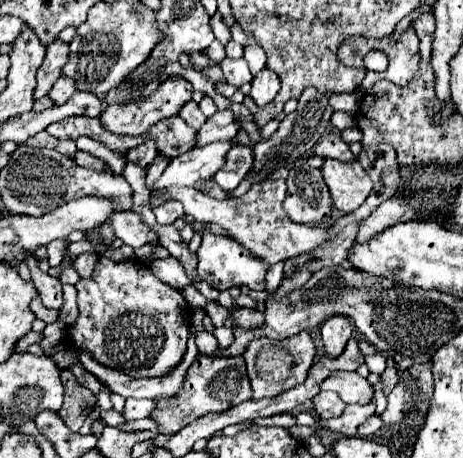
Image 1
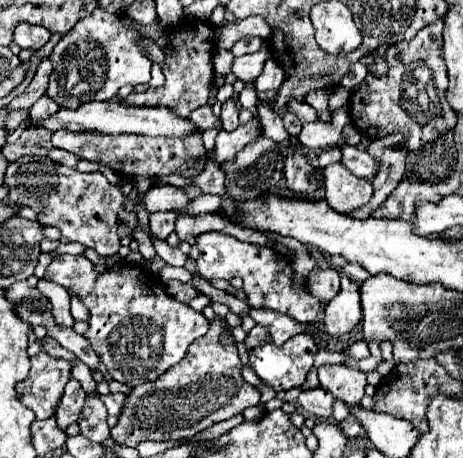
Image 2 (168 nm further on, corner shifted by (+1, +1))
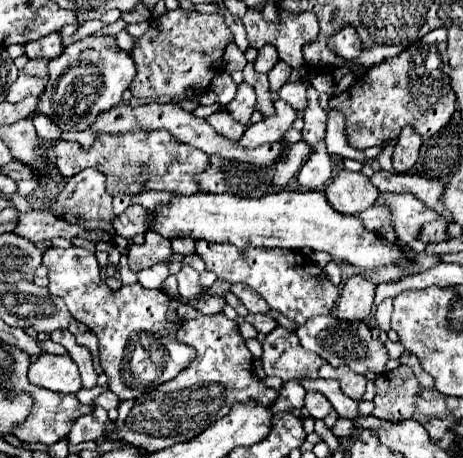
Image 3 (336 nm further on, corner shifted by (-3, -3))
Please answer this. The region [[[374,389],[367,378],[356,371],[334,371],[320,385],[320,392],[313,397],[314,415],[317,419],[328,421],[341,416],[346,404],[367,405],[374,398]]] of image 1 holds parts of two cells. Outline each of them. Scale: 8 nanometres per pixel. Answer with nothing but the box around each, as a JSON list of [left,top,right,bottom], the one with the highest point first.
[[320,371,374,405],[312,390,346,421]]

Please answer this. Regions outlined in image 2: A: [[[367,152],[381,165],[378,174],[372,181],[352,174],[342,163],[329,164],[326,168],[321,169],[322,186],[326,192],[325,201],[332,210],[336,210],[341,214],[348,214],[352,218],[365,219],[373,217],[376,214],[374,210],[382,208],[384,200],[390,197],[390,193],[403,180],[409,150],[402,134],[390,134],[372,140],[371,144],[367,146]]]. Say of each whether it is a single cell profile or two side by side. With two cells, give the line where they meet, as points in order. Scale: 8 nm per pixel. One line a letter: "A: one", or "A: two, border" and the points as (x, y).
A: two, border (371, 181), (372, 193), (369, 200), (349, 215)

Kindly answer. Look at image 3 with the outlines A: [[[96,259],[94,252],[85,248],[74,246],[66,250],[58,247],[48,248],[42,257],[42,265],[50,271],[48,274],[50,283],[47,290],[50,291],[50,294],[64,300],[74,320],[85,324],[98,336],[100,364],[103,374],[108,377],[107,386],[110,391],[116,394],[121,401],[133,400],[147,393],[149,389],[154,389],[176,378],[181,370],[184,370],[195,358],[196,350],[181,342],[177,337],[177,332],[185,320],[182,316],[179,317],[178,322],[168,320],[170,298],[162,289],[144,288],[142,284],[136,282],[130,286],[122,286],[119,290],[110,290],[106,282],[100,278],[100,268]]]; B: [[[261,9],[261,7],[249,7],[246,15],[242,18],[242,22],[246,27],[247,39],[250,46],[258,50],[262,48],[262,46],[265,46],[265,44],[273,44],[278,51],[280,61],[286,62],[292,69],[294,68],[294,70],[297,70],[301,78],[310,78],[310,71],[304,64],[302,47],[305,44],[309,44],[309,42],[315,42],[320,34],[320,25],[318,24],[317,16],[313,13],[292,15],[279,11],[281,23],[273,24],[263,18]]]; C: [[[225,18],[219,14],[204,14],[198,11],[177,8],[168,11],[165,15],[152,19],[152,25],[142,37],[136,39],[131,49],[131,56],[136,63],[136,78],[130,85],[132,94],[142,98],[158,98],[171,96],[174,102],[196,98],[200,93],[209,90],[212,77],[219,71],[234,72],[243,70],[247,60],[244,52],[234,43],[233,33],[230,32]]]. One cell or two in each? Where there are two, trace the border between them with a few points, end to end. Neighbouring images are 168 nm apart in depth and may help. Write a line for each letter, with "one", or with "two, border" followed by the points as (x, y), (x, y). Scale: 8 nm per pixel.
A: one
B: one
C: two, border (233, 41), (230, 41), (224, 48), (222, 57), (223, 69)

